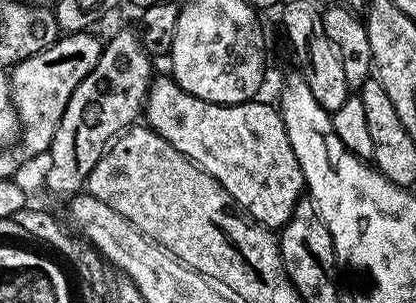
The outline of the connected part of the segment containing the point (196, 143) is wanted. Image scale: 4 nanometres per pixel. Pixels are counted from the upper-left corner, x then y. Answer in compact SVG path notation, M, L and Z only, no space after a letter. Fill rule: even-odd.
M153 78L148 87L147 100L143 106L143 114L147 117L147 126L156 131L178 153L182 153L190 161L194 161L210 177L214 177L224 186L226 193L240 206L245 215L255 219L264 227L280 229L290 221L295 205L305 194L304 174L298 165L298 157L294 157L294 149L290 145L290 137L286 137L286 125L282 121L279 110L268 103L249 101L247 103L211 103L202 101L190 93L186 93L177 85L175 79Z

